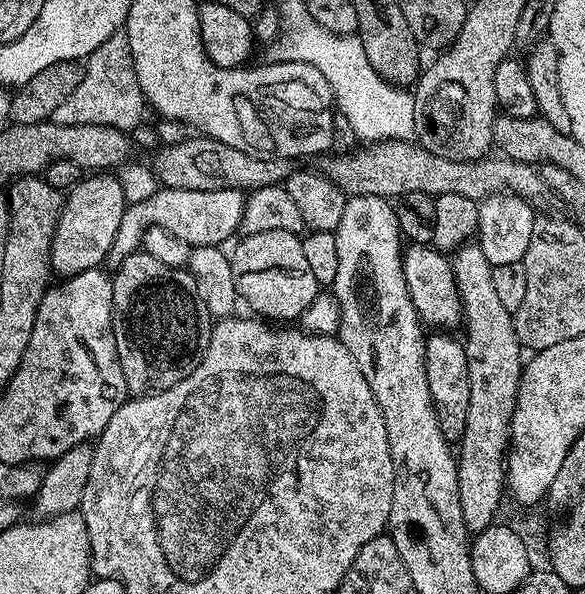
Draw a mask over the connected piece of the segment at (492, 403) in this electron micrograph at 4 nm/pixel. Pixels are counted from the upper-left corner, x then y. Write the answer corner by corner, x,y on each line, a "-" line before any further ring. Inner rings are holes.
466,244
458,246
452,255
453,275
457,281
457,290
461,293
463,311
463,341
467,352
467,380
471,384
471,404
467,404
467,428
459,443
457,459
457,479
459,480
459,504
463,508
465,528
470,535
481,534
498,521
497,509
501,506
501,497
507,494
507,447
511,441
513,413
517,407
517,393
521,387
523,373
523,345
516,335
514,315
499,300
498,289
493,279
493,265
483,256
480,245

